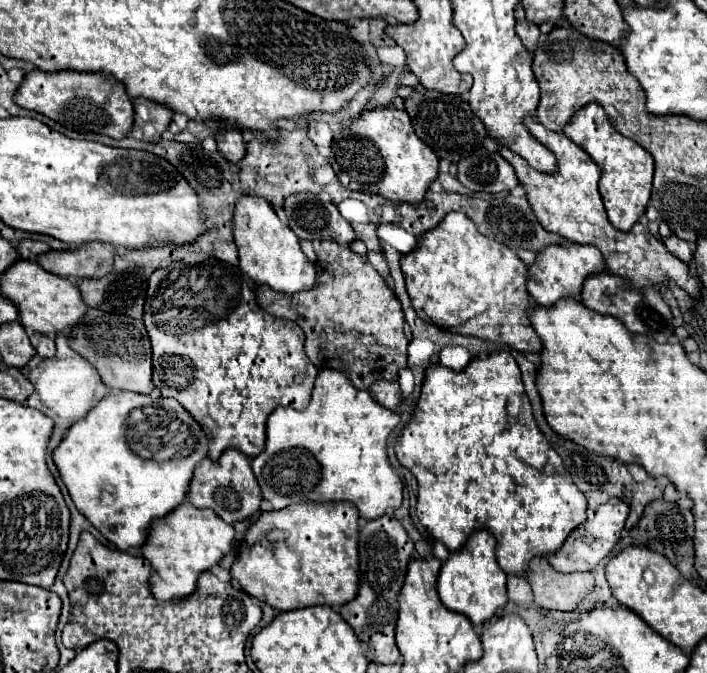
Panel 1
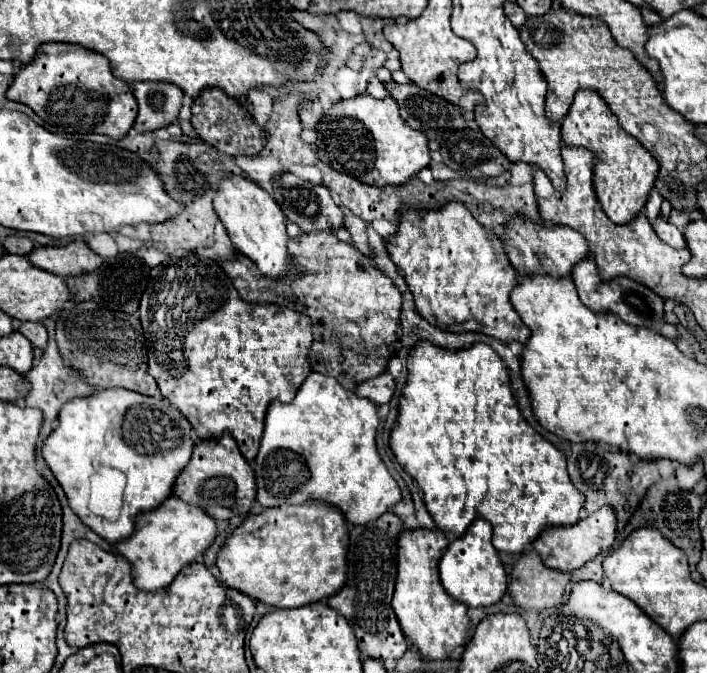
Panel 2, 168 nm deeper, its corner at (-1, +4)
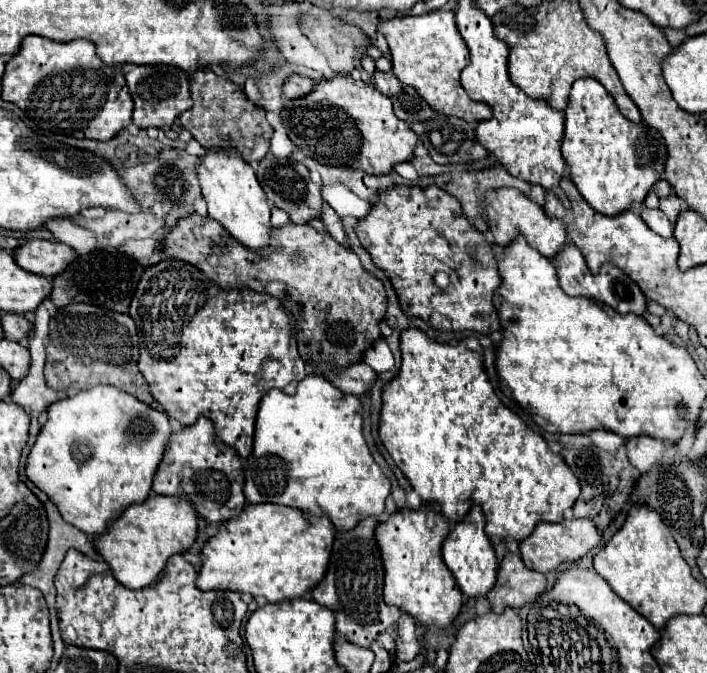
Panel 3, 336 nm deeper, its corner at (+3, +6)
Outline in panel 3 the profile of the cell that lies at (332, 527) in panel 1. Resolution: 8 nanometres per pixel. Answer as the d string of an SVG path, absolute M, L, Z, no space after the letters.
M247 504L237 518L221 522L217 534L201 548L197 586L265 596L267 602L305 596L325 576L333 538L335 528L327 518L307 518L279 504Z

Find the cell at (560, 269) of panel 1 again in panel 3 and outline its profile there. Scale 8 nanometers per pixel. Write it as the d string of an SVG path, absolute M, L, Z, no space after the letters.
M499 188L499 190L487 192L485 214L487 214L489 230L493 232L497 246L507 246L517 234L523 234L529 246L539 250L545 258L553 258L569 242L563 222L557 218L549 218L539 204L535 204L533 200L529 200L525 194L521 194L515 188Z

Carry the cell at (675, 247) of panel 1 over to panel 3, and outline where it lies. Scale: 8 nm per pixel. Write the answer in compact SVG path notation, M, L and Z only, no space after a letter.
M641 206L641 218L659 236L665 236L665 238L671 238L673 236L673 226L671 226L671 222L665 218L665 214L659 208Z

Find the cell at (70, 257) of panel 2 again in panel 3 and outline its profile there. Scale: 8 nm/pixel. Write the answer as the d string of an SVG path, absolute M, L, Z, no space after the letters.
M27 240L13 252L13 258L23 270L53 278L55 274L61 274L61 270L65 270L65 266L69 266L69 262L73 262L77 254L61 242Z

